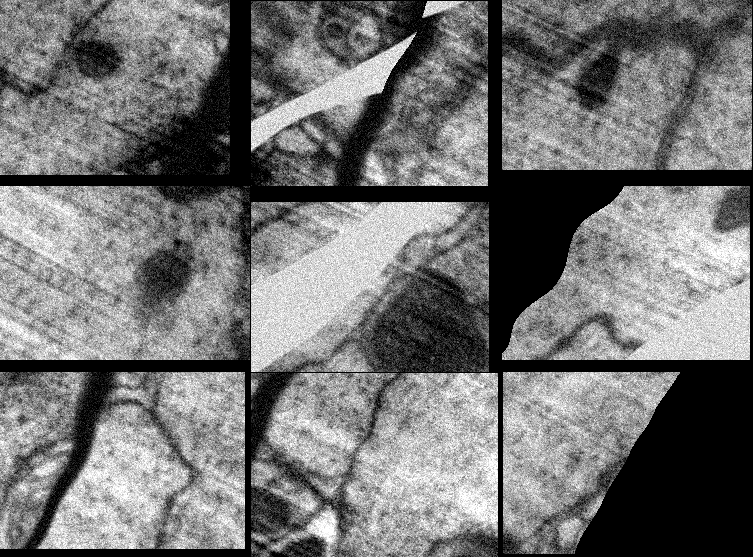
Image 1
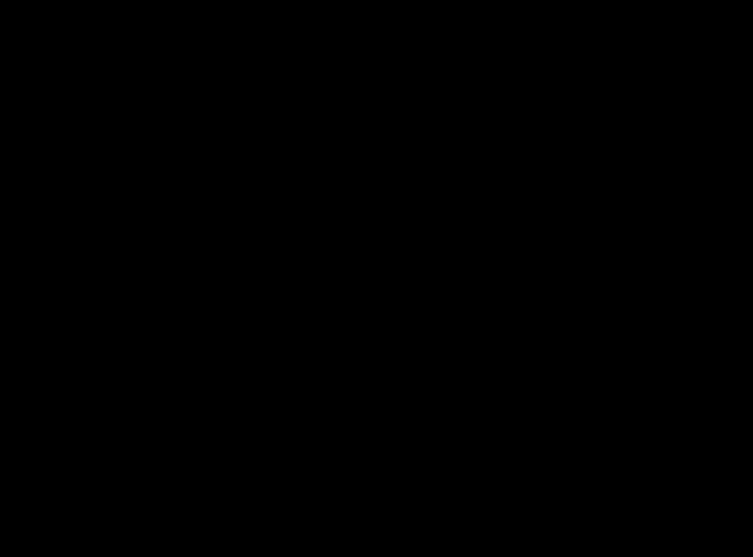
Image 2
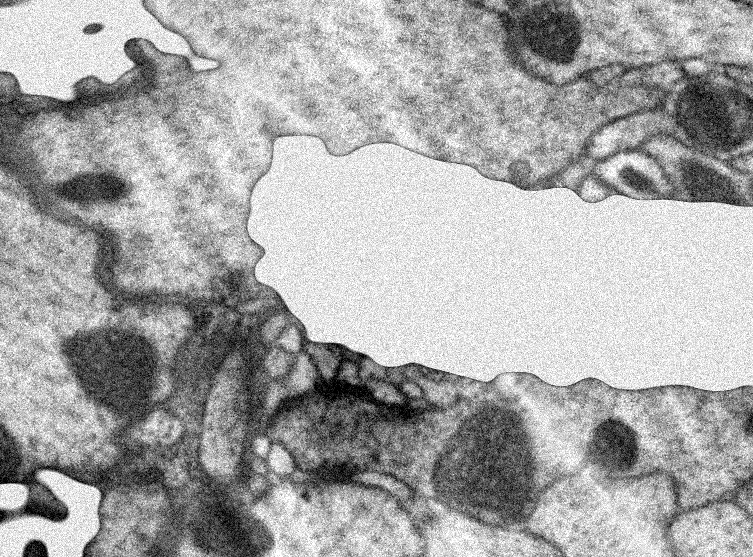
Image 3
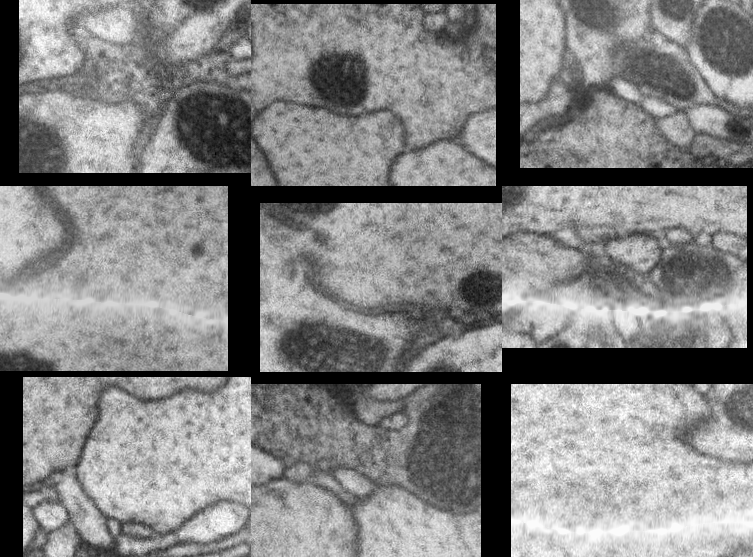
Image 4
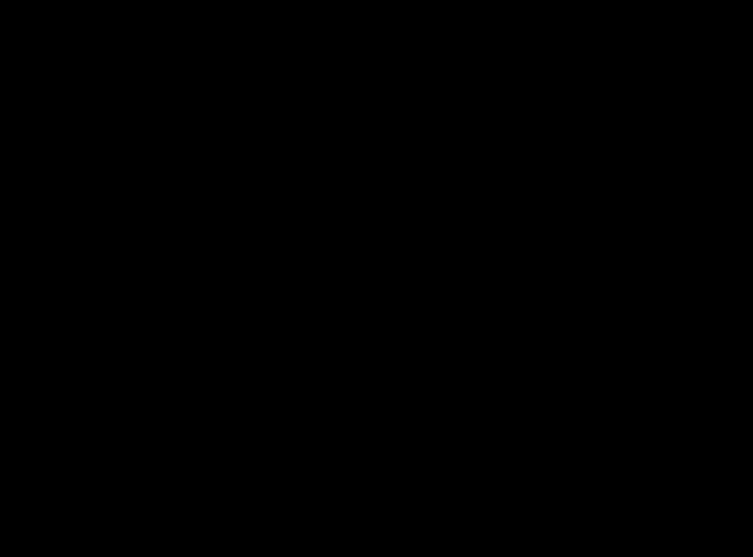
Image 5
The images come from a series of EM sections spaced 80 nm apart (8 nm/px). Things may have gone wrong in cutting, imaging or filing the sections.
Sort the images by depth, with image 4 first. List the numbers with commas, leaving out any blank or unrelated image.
4, 3, 1

